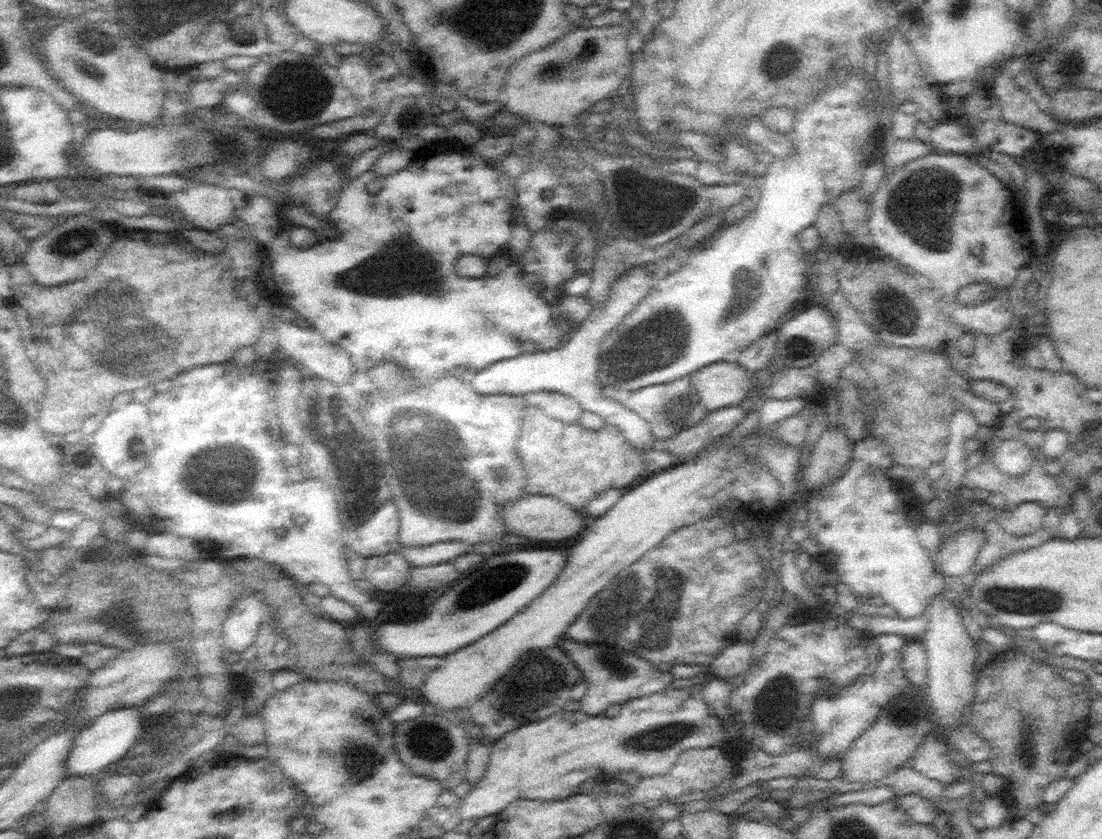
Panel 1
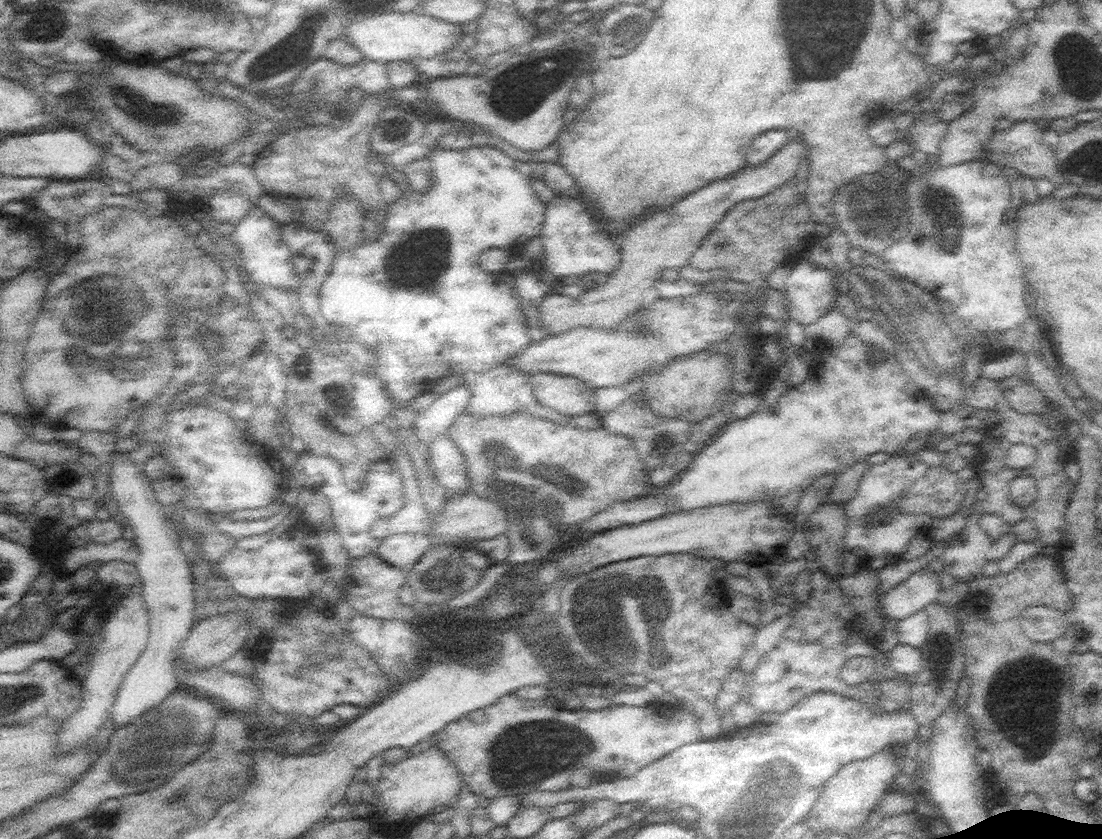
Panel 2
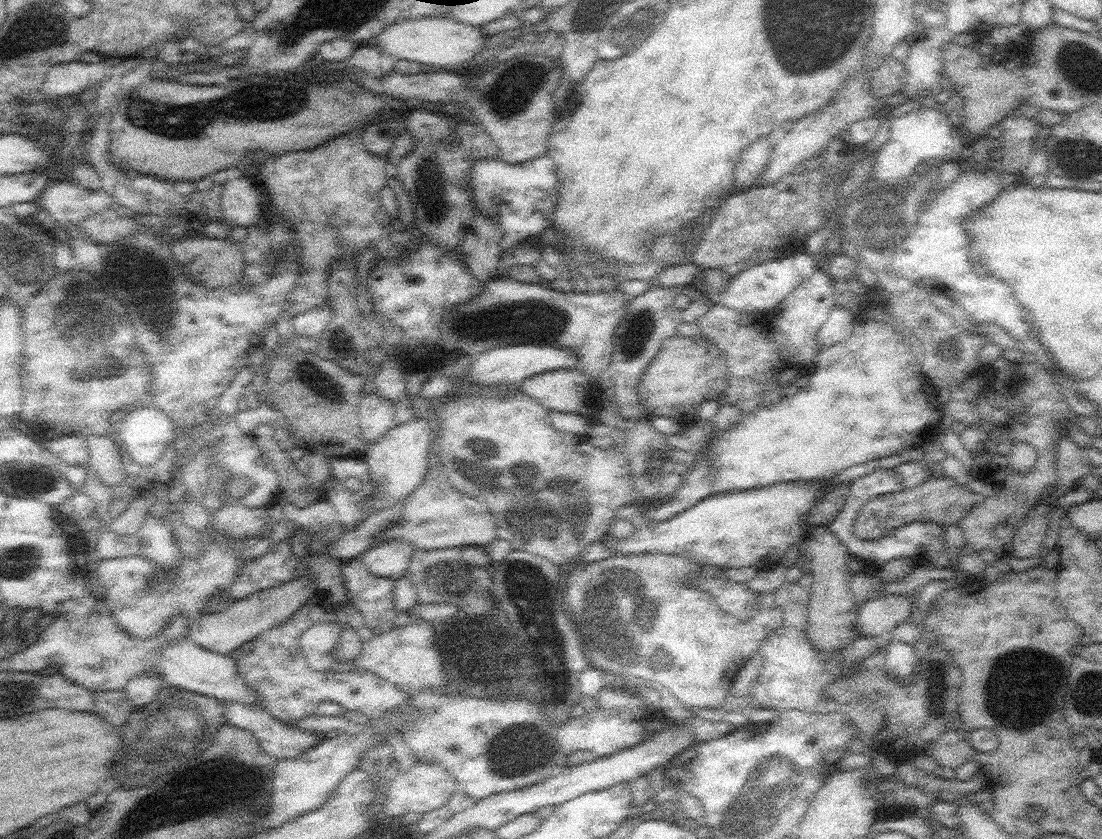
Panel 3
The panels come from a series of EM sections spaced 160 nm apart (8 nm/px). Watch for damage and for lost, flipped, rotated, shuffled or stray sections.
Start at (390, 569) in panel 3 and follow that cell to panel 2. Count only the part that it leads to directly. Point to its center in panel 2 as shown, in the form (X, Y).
(404, 550)

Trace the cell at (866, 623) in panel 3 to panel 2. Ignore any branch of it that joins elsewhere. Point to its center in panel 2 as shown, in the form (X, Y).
(920, 591)

